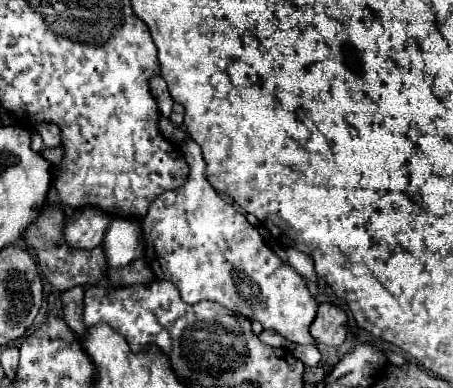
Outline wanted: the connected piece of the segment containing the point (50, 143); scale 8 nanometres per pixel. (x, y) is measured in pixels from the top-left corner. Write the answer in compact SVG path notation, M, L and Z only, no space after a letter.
M52 123L36 125L36 131L42 135L42 139L44 139L44 145L46 145L46 147L60 147L62 137L60 137L60 129L58 129L56 125L52 125Z

